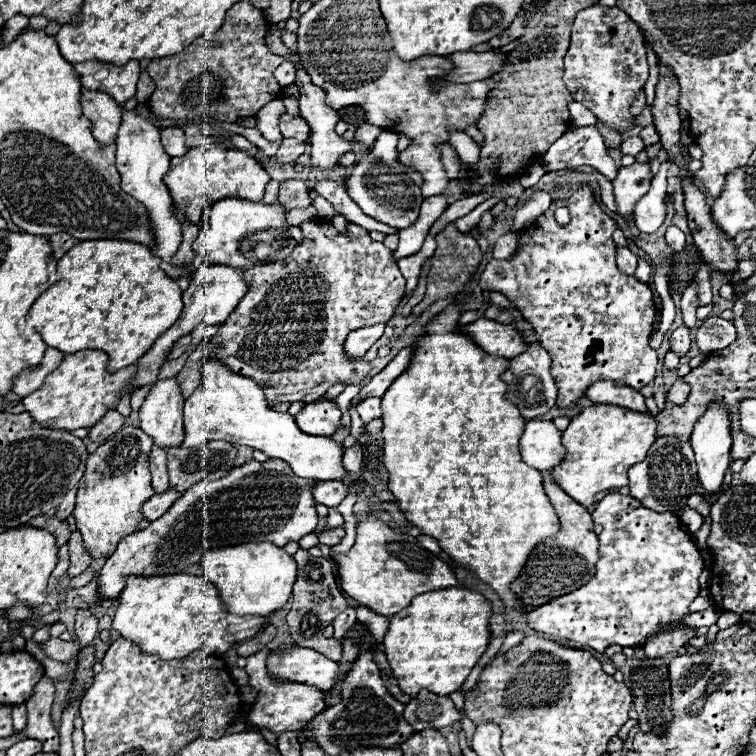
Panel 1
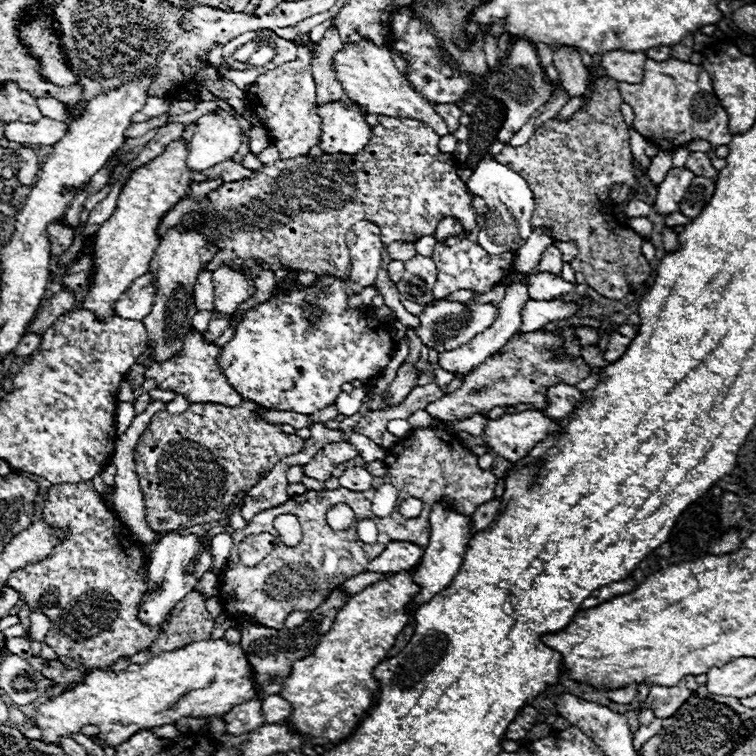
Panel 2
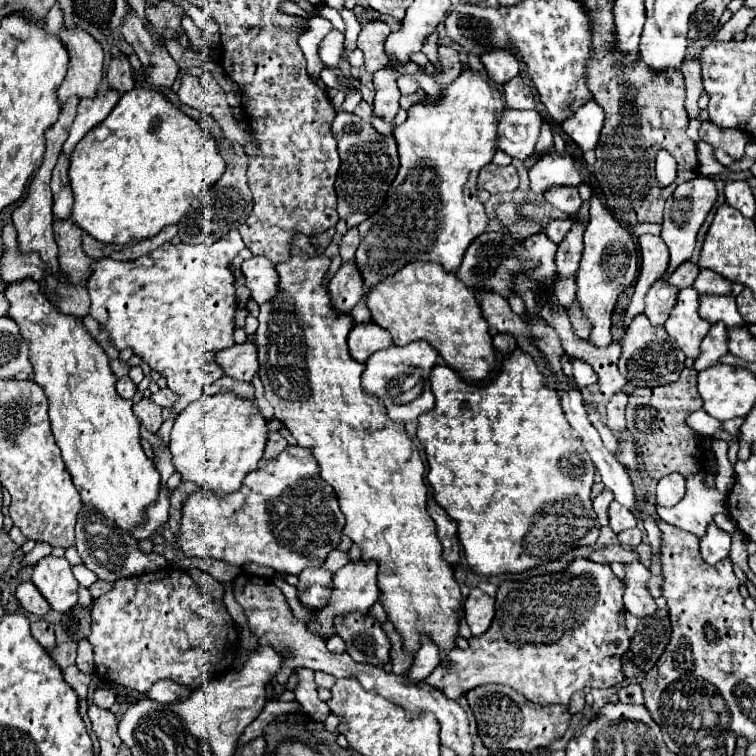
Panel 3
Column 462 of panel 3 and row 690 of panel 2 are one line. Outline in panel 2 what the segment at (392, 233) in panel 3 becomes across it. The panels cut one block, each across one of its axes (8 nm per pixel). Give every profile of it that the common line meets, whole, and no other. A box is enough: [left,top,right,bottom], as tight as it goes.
[32,638,258,746]

